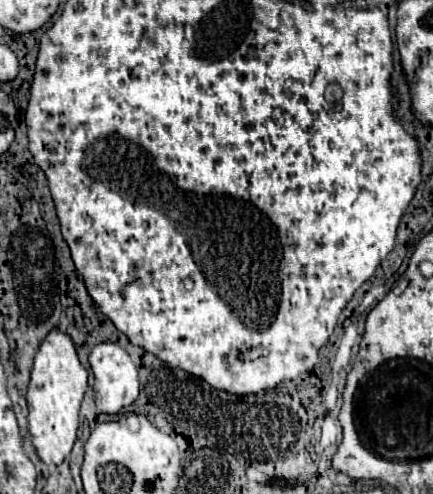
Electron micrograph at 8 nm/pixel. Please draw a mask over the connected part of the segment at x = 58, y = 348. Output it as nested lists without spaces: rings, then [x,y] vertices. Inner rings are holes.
[[[52,329],[34,357],[34,369],[26,393],[28,423],[30,423],[28,431],[32,435],[36,453],[44,463],[58,465],[70,455],[72,445],[76,441],[78,411],[86,387],[88,387],[88,371],[78,359],[74,341],[70,339],[68,333]]]

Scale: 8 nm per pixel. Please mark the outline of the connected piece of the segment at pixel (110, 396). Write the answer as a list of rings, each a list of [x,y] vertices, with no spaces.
[[[100,343],[92,349],[88,361],[94,373],[94,399],[102,413],[120,413],[124,407],[132,405],[138,399],[138,369],[120,345]]]

